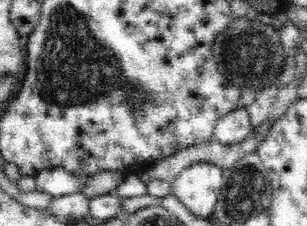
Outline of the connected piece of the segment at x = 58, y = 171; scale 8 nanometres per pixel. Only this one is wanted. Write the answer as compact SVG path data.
M48 168L35 176L36 190L53 197L66 196L80 191L88 177L88 174L70 174L63 168Z

